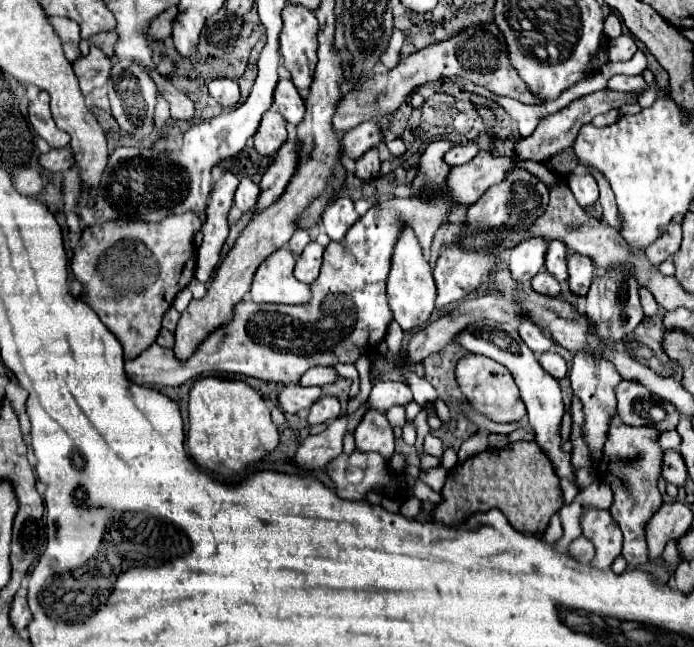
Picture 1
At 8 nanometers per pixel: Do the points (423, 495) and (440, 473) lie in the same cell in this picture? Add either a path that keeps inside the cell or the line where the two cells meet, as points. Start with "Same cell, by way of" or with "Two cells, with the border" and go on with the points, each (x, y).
Two cells, with the border (419, 479), (425, 482), (425, 484), (428, 484), (431, 487), (433, 493), (440, 493)

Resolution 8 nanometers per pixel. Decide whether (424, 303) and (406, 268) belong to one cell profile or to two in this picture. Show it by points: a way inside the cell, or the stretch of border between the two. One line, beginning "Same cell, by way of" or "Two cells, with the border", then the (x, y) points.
Same cell, by way of (417, 287)

